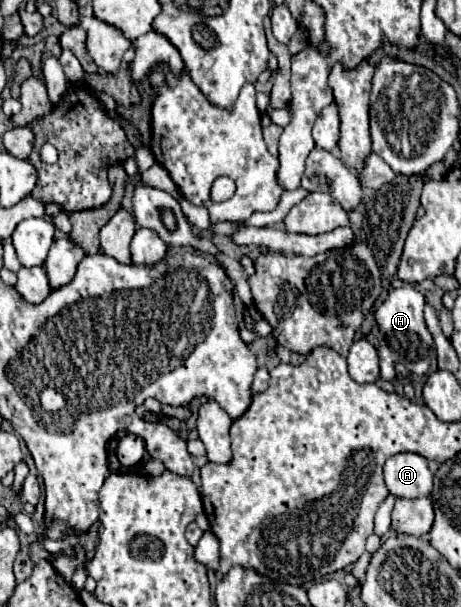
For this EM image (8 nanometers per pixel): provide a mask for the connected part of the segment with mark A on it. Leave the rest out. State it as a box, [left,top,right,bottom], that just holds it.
[384,452,432,498]

